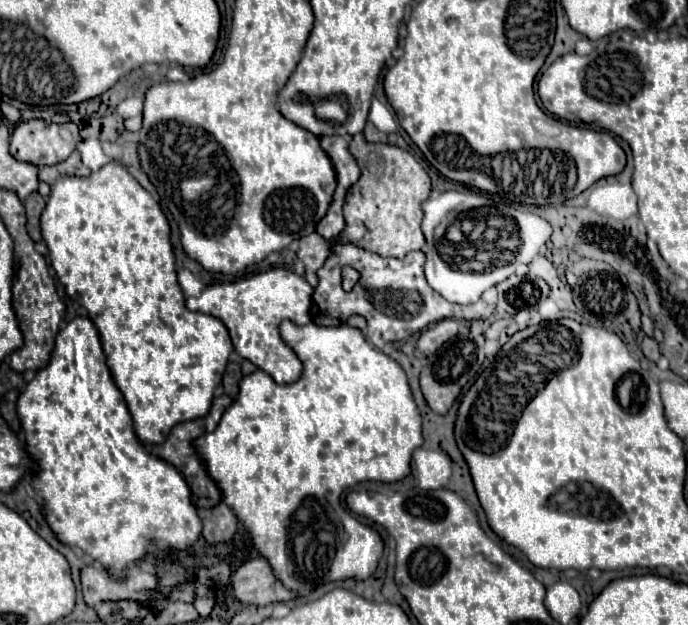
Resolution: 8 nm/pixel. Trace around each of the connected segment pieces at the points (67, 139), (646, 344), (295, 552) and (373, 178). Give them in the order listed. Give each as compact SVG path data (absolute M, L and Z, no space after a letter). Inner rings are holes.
M28 120L16 124L12 132L10 152L24 162L36 166L58 164L66 160L80 140L78 124L72 120L64 124L52 124L44 120Z
M644 338L644 342L642 342L642 352L644 352L644 356L648 358L648 360L652 360L652 362L658 362L660 360L660 350L658 350L658 344L656 344L656 340L654 338Z
M284 320L280 324L280 336L282 340L296 352L296 356L302 362L302 376L300 380L296 380L294 384L276 384L268 374L256 370L248 376L244 376L240 380L240 392L238 398L232 402L230 408L226 408L226 412L222 414L222 420L218 422L216 430L200 436L194 440L194 448L200 456L200 460L204 460L206 472L212 476L212 480L216 480L218 488L222 490L222 500L228 504L228 508L234 510L236 518L242 522L242 526L246 528L254 548L258 550L258 554L262 558L268 560L274 576L292 592L296 594L306 594L308 590L312 590L314 586L322 584L322 582L338 582L338 580L366 580L372 576L372 572L376 570L376 564L382 556L382 538L378 536L376 530L372 530L370 526L358 522L350 512L346 512L340 504L340 496L346 488L352 488L360 482L366 480L378 480L378 482L396 482L402 480L404 476L410 474L410 458L412 452L422 446L422 418L420 412L416 408L416 402L412 398L408 380L404 370L386 354L374 350L366 340L364 334L356 328L350 328L348 324L340 324L340 326L332 326L332 328L324 328L324 326L316 326L316 324L306 324L306 326L296 326L290 320Z
M360 134L350 142L350 152L362 176L350 186L344 198L346 230L342 232L342 240L394 258L404 258L408 252L420 250L426 244L420 230L424 218L422 202L430 196L430 176L426 170L406 150L390 144L370 144Z

